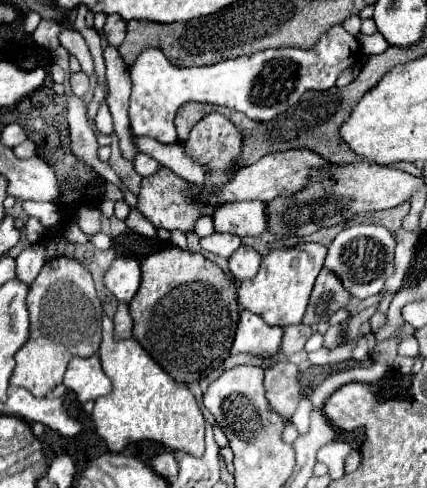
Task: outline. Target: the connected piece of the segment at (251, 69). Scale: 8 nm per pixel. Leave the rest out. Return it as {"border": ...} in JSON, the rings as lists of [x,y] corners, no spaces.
{"border":[[[342,25],[330,27],[324,35],[320,35],[318,43],[310,49],[300,47],[276,47],[276,49],[264,49],[252,55],[242,55],[236,59],[226,59],[222,63],[206,65],[206,67],[188,67],[180,69],[172,65],[160,49],[146,49],[136,59],[136,63],[130,67],[132,75],[132,97],[130,97],[130,129],[136,137],[154,137],[160,143],[175,143],[178,140],[174,119],[180,105],[188,101],[206,101],[214,105],[224,105],[230,109],[236,109],[244,113],[250,119],[256,121],[270,121],[278,113],[284,113],[290,105],[296,105],[298,99],[306,91],[326,91],[332,89],[338,75],[356,63],[360,55],[358,39],[346,33]]]}

